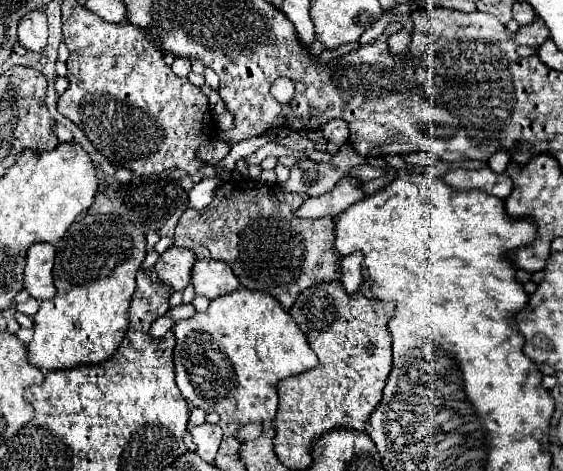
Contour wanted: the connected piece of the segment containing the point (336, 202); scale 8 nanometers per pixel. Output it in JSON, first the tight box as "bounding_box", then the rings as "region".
{"bounding_box":[296,179,364,217],"region":[[[342,179],[330,193],[324,193],[320,197],[308,197],[298,209],[296,217],[336,217],[344,209],[348,209],[352,203],[360,201],[364,193],[358,189],[360,179]]]}

